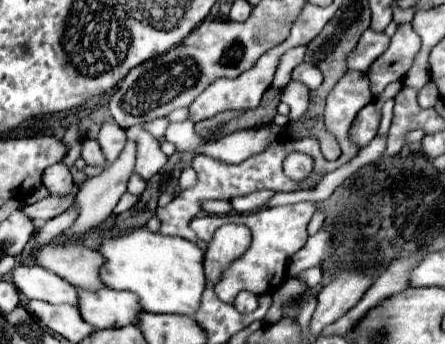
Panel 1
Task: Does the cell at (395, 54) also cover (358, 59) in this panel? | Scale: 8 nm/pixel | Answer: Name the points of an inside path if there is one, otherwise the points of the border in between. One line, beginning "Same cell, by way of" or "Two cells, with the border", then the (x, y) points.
Two cells, with the border (368, 73), (369, 68), (372, 68), (373, 62), (380, 58), (381, 54), (389, 47), (390, 37)

